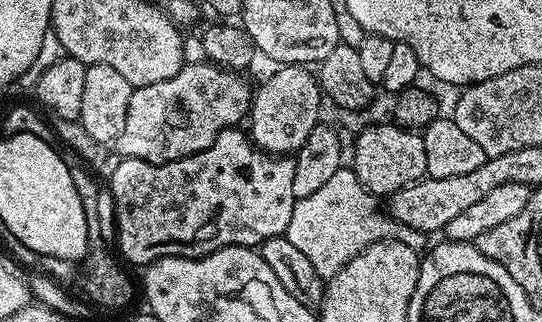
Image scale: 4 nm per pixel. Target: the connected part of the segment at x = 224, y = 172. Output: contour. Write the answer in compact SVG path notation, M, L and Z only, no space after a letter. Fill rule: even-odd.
M240 127L223 129L207 150L175 162L152 164L146 160L122 158L119 166L115 166L115 174L107 180L107 188L109 184L113 204L117 207L116 247L119 252L121 247L120 255L130 265L140 266L176 256L198 260L200 256L231 246L256 249L267 242L267 238L285 234L287 222L291 222L291 210L297 201L291 190L294 178L292 155L265 152L253 143L250 133Z

